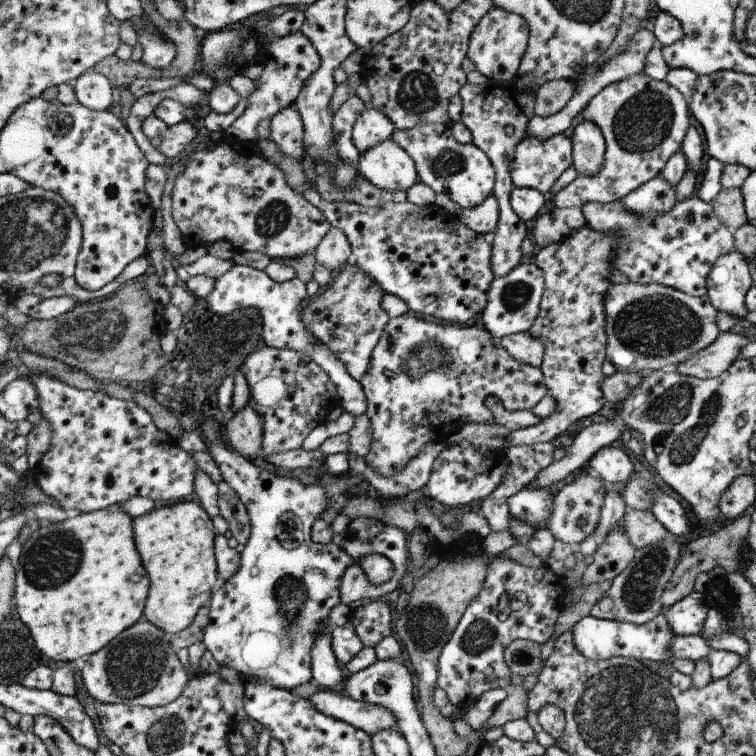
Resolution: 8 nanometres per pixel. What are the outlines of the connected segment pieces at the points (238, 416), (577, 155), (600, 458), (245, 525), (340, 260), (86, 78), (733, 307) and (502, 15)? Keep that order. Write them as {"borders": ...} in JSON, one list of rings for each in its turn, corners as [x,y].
{"borders":[[[[250,404],[235,413],[225,424],[227,443],[249,460],[264,450],[264,422],[262,416]]],[[[582,121],[574,126],[574,168],[579,175],[593,176],[602,170],[606,141],[598,125]]],[[[609,444],[596,450],[586,466],[607,484],[627,482],[636,467],[627,457],[627,451],[617,444]]],[[[219,481],[218,487],[220,488],[220,514],[229,521],[233,543],[246,545],[252,535],[252,524],[247,507],[227,481]]],[[[331,227],[323,237],[322,243],[316,250],[317,262],[334,271],[340,271],[350,264],[354,257],[354,250],[347,234],[341,228]]],[[[91,72],[83,75],[73,84],[78,101],[91,110],[104,111],[113,104],[113,86],[107,76]]],[[[735,250],[715,260],[705,281],[711,306],[737,319],[743,319],[748,312],[744,296],[751,285],[747,263]]],[[[494,4],[493,8],[479,21],[471,35],[468,58],[474,63],[476,70],[489,80],[514,82],[529,44],[528,20],[520,14]]]]}

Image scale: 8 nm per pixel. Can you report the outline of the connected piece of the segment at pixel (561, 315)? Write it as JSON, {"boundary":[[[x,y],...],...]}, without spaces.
{"boundary":[[[586,222],[580,229],[573,231],[563,242],[548,245],[539,250],[536,263],[543,272],[544,287],[541,298],[539,318],[529,332],[541,337],[546,344],[542,371],[551,396],[557,401],[555,412],[540,423],[526,429],[510,431],[506,438],[511,446],[534,445],[553,442],[555,438],[566,432],[571,424],[577,425],[579,420],[597,412],[605,402],[601,386],[605,376],[601,373],[601,364],[607,359],[606,312],[604,311],[604,295],[610,288],[609,277],[612,275],[616,249],[620,244],[617,235],[591,231]]]}

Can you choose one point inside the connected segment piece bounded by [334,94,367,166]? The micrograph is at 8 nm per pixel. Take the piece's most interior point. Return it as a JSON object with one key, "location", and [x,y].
{"location":[344,121]}

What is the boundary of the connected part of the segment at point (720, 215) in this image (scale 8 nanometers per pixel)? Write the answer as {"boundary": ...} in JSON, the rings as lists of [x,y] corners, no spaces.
{"boundary":[[[722,188],[710,203],[715,216],[730,233],[746,222],[746,212],[740,189]]]}

